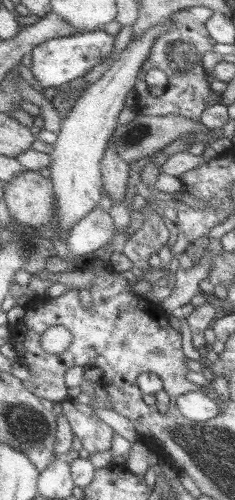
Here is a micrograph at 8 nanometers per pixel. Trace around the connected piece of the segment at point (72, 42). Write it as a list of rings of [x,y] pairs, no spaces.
[[[104,29],[93,32],[78,32],[69,36],[49,39],[36,46],[26,62],[34,77],[46,89],[48,87],[58,88],[60,85],[70,83],[86,75],[91,67],[108,60],[112,50],[114,50],[114,45],[112,45],[114,41],[115,37],[105,32]]]

